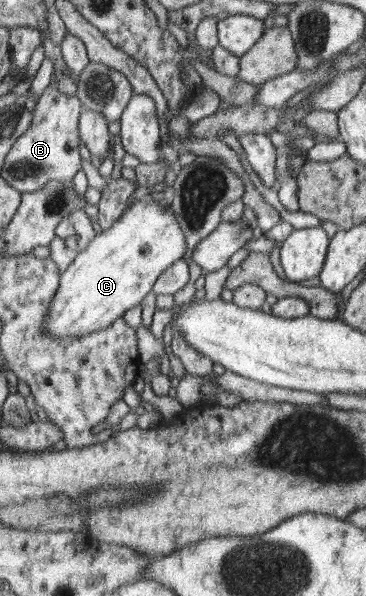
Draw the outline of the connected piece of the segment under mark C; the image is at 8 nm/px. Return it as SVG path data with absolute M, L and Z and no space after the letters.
M146 197L137 201L113 227L98 231L76 260L60 274L45 333L55 337L83 337L112 326L153 290L157 279L187 252L185 234L170 207Z

